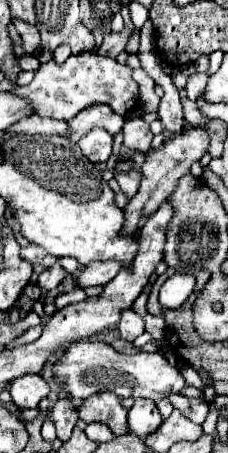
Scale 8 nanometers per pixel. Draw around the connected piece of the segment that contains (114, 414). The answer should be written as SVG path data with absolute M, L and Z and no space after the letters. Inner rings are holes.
M98 392L90 398L84 400L84 404L80 406L80 418L84 422L104 422L108 424L108 428L120 436L120 434L128 434L128 422L126 422L126 414L132 406L134 398L120 398L116 394L110 392Z

